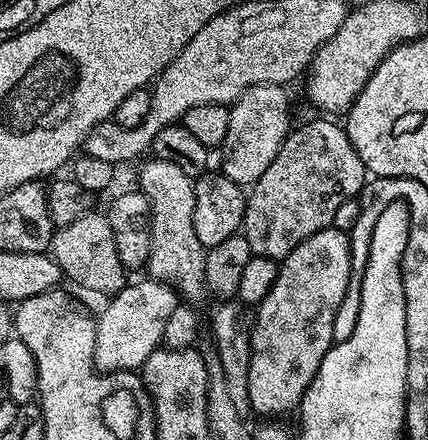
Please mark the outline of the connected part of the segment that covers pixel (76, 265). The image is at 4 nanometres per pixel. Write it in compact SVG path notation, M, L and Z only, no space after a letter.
M90 209L75 221L71 221L71 225L56 228L53 232L51 254L61 267L62 276L66 280L70 279L73 283L82 283L87 290L98 291L99 294L105 295L104 297L112 297L127 286L127 272L119 261L119 253L115 250L115 233L111 233L108 218L102 212L100 215L97 211L101 212L97 209Z

